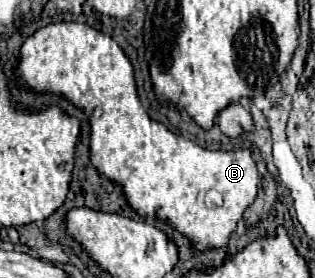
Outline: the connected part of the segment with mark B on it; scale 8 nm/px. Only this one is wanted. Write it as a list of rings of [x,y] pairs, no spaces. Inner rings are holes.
[[[82,22],[48,24],[24,40],[22,60],[16,68],[16,76],[24,88],[32,88],[36,92],[64,94],[72,104],[80,106],[88,114],[92,114],[94,108],[102,110],[102,116],[92,120],[92,164],[98,168],[100,174],[124,186],[128,204],[138,214],[168,220],[176,226],[178,232],[186,234],[198,250],[228,244],[228,238],[236,230],[238,220],[242,218],[244,210],[254,202],[258,192],[258,168],[252,158],[252,152],[248,148],[232,152],[212,152],[194,144],[188,138],[170,132],[162,122],[152,120],[138,98],[132,60],[112,36]]]

